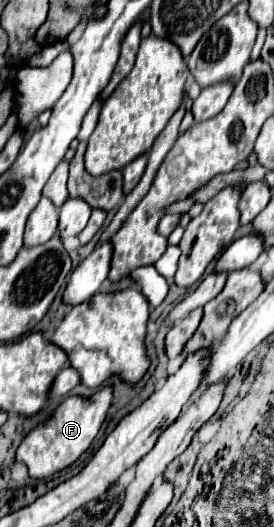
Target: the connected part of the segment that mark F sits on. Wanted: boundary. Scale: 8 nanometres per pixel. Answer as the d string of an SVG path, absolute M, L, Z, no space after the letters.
M103 385L95 397L85 399L85 397L67 397L57 411L53 413L53 417L45 423L35 427L19 445L17 449L17 461L27 465L29 477L33 479L45 479L57 471L63 471L65 467L69 467L71 463L75 463L93 443L93 439L97 437L105 417L107 417L107 409L111 405L113 399L113 391L109 385Z

